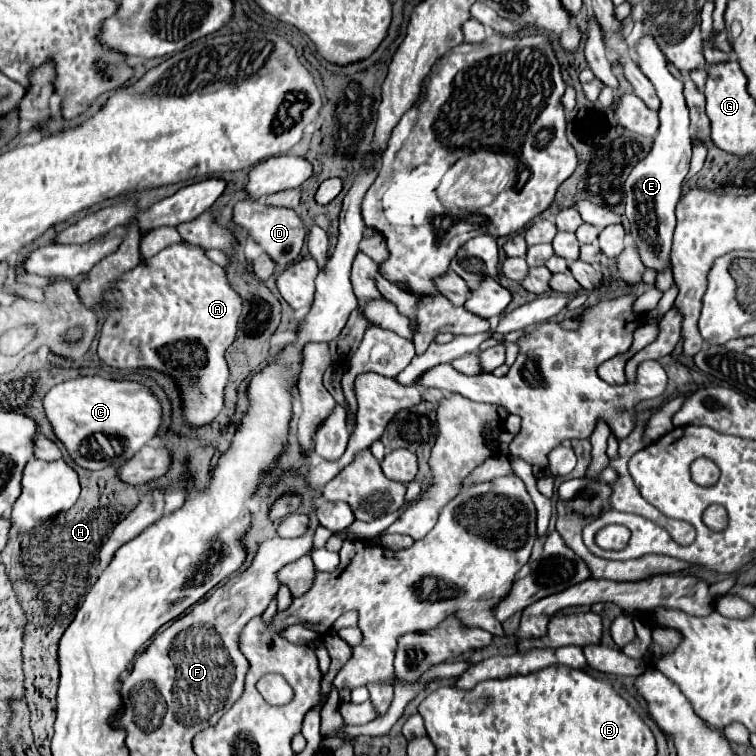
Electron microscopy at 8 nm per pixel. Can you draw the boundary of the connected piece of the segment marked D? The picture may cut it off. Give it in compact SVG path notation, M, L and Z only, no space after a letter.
M243 199L235 205L233 223L239 225L239 227L245 227L249 231L249 235L265 249L265 253L271 255L271 259L275 259L277 269L285 269L301 253L301 247L303 247L303 241L305 241L305 229L303 229L299 215L293 209L271 207L271 205L253 201L253 199Z

